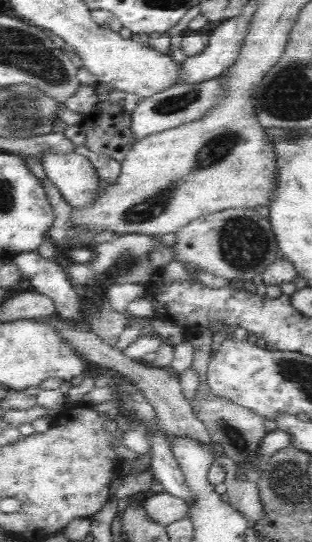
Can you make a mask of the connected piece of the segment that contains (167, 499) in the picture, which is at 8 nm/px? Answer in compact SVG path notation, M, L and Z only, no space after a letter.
M163 492L153 494L142 503L146 516L160 526L168 526L188 516L188 505L179 497Z

